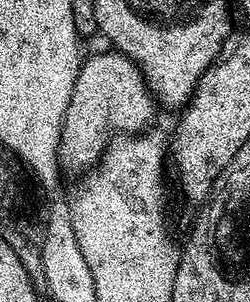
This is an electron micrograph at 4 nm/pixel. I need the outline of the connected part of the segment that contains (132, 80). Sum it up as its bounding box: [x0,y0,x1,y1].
[59,49,156,169]

